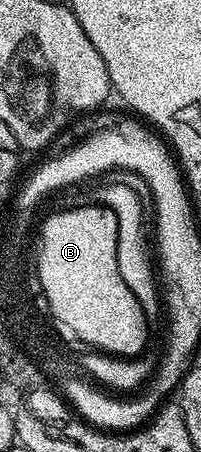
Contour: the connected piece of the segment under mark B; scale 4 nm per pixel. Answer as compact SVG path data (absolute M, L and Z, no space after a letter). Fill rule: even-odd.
M79 209L75 215L57 215L52 219L51 225L44 232L44 253L39 257L42 291L47 297L51 316L58 323L62 322L76 338L83 339L90 349L111 356L138 357L146 347L148 324L145 310L141 308L132 289L128 289L124 277L120 277L116 213L109 209L97 210Z

